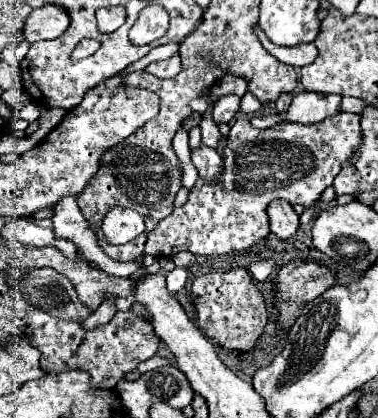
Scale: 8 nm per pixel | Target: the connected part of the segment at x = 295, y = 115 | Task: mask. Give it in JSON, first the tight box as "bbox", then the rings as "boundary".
{"bbox":[251,91,341,129],"boundary":[[[311,91],[297,93],[287,113],[283,115],[269,115],[269,117],[253,117],[251,123],[257,129],[273,127],[279,121],[289,123],[319,123],[323,119],[335,117],[341,111],[341,95],[319,95]]]}

